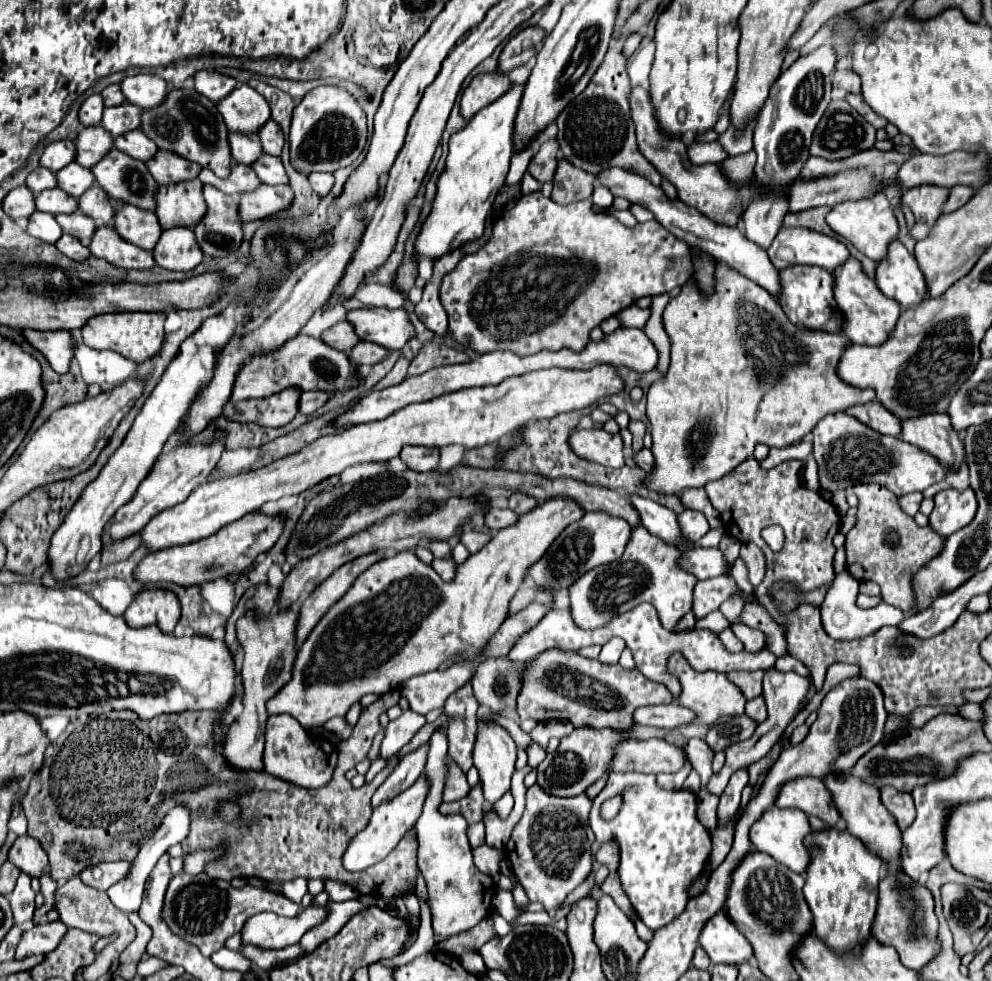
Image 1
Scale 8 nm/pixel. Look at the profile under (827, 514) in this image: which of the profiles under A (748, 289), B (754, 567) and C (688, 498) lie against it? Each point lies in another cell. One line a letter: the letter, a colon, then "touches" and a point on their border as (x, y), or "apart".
A: touches (728, 472)
B: touches (764, 559)
C: touches (713, 506)

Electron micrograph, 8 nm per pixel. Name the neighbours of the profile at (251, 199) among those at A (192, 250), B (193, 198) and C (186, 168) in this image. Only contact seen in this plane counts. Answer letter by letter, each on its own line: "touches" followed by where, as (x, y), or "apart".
A: apart
B: apart
C: apart

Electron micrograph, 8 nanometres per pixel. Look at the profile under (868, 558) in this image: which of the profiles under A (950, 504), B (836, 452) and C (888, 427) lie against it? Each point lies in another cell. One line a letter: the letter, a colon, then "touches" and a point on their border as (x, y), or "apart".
A: touches (936, 532)
B: touches (876, 483)
C: apart

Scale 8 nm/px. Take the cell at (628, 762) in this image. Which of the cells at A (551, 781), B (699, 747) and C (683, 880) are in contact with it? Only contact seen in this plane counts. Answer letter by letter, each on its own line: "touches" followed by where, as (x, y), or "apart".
A: touches (629, 738)
B: touches (683, 751)
C: touches (632, 770)

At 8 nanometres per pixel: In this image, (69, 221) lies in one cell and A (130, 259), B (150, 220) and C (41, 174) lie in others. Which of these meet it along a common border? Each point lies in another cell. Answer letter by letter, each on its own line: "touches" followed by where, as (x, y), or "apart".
A: touches (92, 236)
B: apart
C: apart

